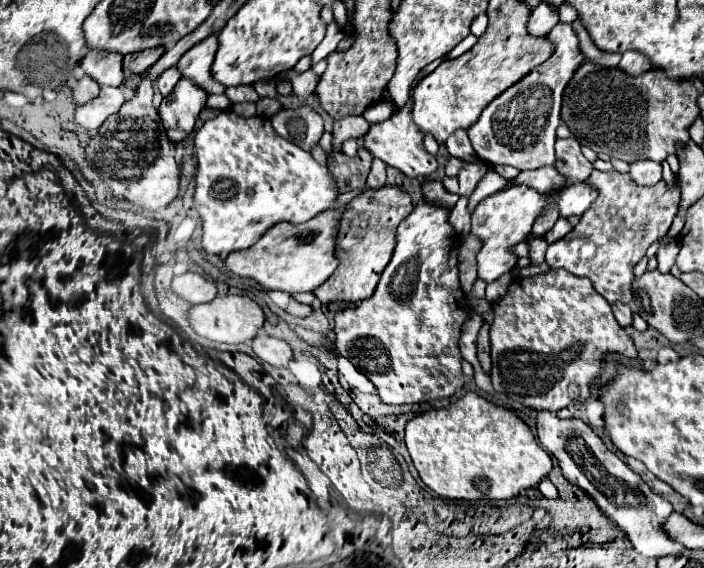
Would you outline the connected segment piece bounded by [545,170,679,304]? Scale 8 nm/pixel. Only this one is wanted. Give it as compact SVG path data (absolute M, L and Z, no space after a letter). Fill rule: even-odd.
M617 170L593 174L587 180L591 186L597 186L599 200L587 210L579 224L561 240L547 248L545 262L551 268L565 268L575 276L589 278L597 294L601 294L609 304L631 302L631 282L633 282L633 268L645 256L647 248L655 242L665 238L677 210L677 186L667 188L661 180L657 186L639 186L633 182L629 174L621 174ZM585 242L593 242L597 252L591 260L579 258L579 248Z

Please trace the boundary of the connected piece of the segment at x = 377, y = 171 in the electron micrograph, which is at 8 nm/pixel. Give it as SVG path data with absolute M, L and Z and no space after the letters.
M375 158L373 164L371 164L367 186L369 188L381 188L381 186L385 186L385 164L379 158Z

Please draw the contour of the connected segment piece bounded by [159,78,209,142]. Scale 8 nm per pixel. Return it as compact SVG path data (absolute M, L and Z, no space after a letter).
M181 78L177 82L177 86L173 88L173 92L163 98L163 102L159 106L159 114L165 120L165 128L167 128L167 134L171 140L181 142L187 136L187 134L177 134L177 132L179 132L179 128L195 126L197 114L201 114L201 110L205 110L207 96L209 94L201 86Z

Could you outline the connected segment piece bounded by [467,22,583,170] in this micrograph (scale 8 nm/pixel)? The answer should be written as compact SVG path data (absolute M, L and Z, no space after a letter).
M559 22L547 38L555 44L553 56L497 96L467 130L475 154L487 164L509 164L517 170L537 170L555 164L555 130L559 126L563 90L583 64L583 54L571 24Z

